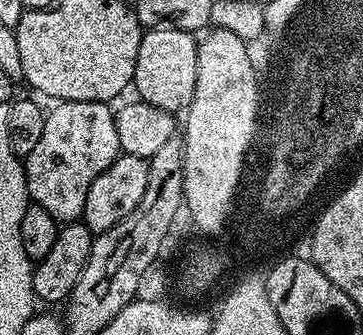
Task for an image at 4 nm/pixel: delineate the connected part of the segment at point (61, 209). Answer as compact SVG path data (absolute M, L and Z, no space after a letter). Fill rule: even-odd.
M59 101L54 110L46 113L44 132L36 147L24 159L26 191L29 200L44 207L59 223L74 223L81 218L84 203L88 199L88 187L104 170L120 156L120 139L116 139L116 125L111 106L104 101Z

